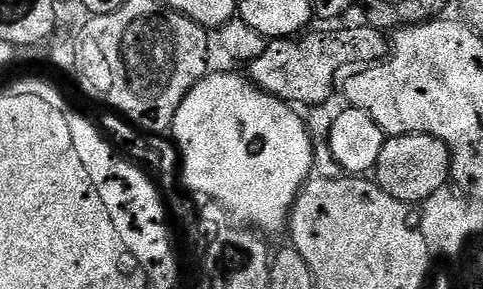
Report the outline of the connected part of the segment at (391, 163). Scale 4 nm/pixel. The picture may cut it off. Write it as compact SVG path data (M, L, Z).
M398 134L386 137L375 171L375 181L395 200L422 204L450 181L449 149L437 138L426 134Z

